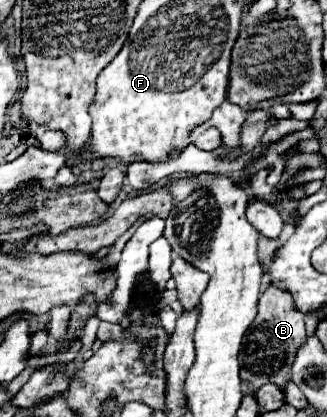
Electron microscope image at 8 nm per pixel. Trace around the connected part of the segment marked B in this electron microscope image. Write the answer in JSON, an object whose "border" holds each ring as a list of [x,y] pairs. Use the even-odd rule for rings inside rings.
{"border":[[[268,285],[258,303],[258,317],[254,321],[256,331],[248,331],[242,341],[240,351],[240,377],[248,383],[250,393],[254,395],[264,383],[274,383],[278,389],[290,381],[290,369],[294,363],[296,351],[306,343],[304,315],[292,307],[292,297],[288,291],[282,291],[274,285]]]}

